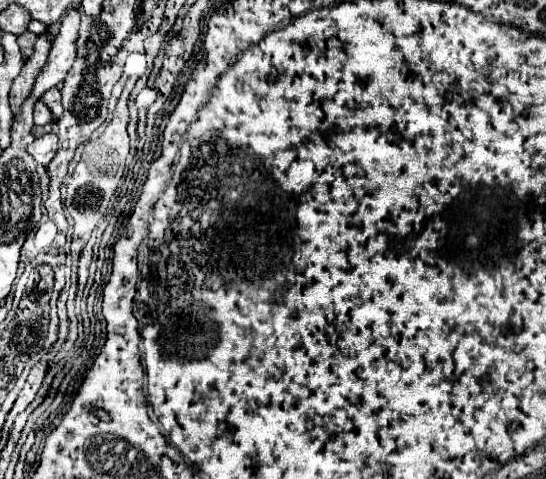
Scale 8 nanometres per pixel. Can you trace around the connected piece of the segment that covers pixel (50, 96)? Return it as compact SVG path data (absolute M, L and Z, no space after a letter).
M51 88L51 90L47 90L47 92L43 94L43 102L45 102L45 106L51 110L53 120L59 120L59 118L61 118L61 114L63 114L63 106L61 106L61 92L59 92L59 88Z

